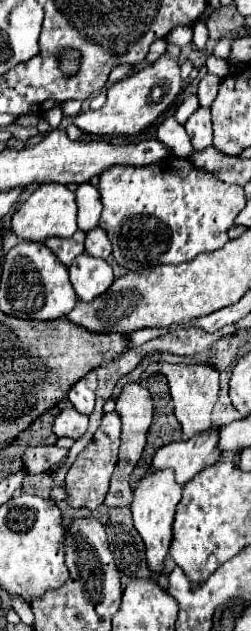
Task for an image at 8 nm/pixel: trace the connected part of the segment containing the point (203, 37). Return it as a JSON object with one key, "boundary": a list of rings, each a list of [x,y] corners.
{"boundary":[[[198,21],[193,25],[193,43],[198,50],[203,50],[208,41],[208,30],[204,22]]]}

